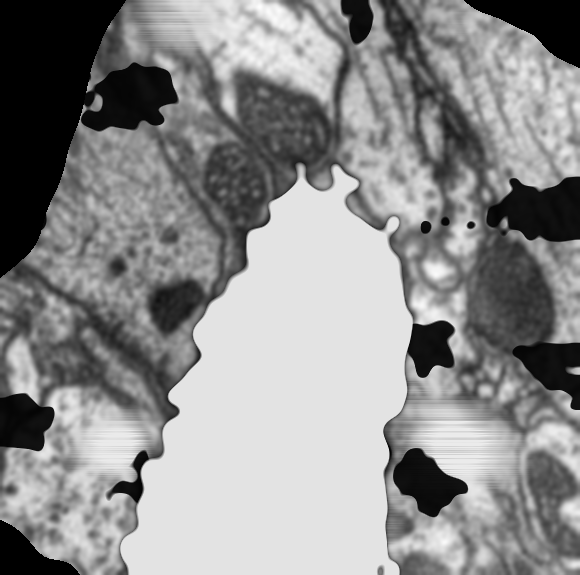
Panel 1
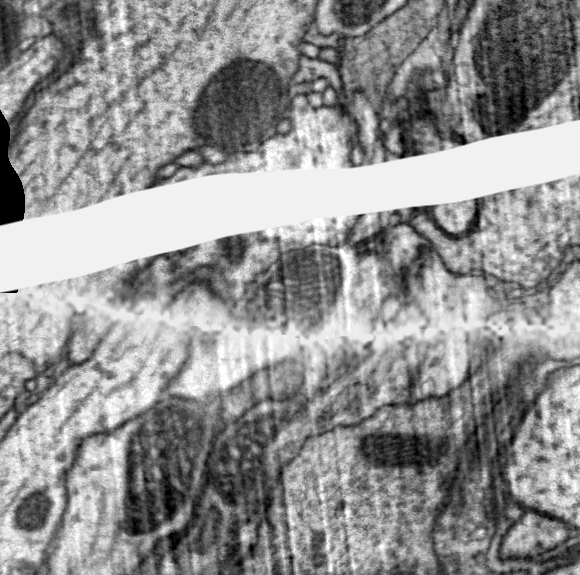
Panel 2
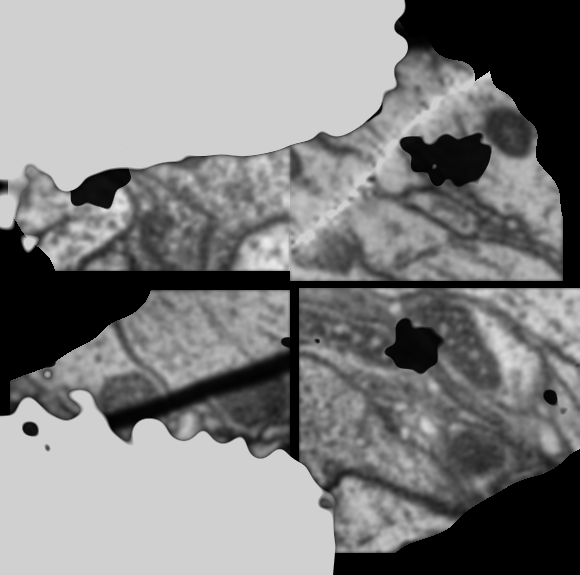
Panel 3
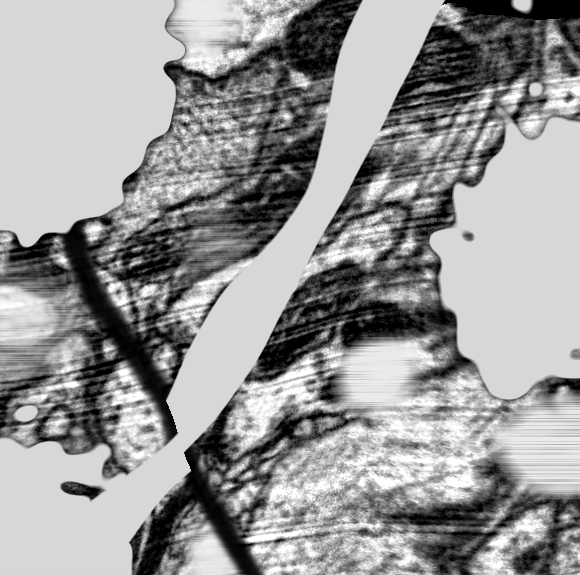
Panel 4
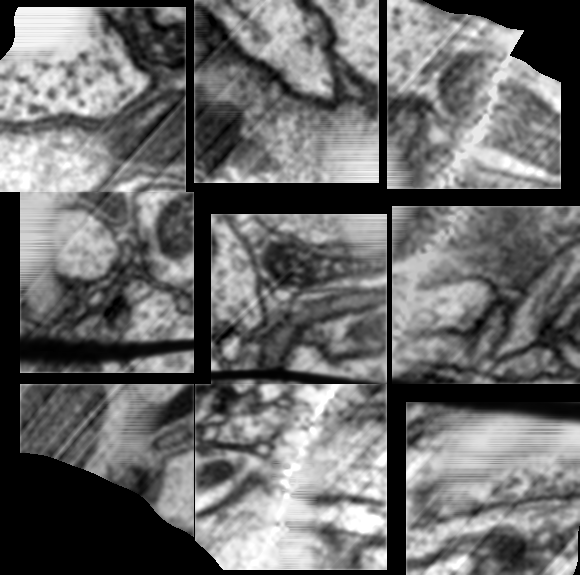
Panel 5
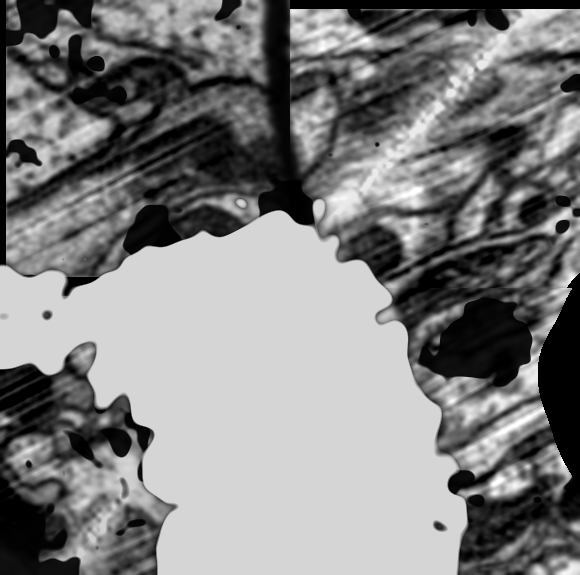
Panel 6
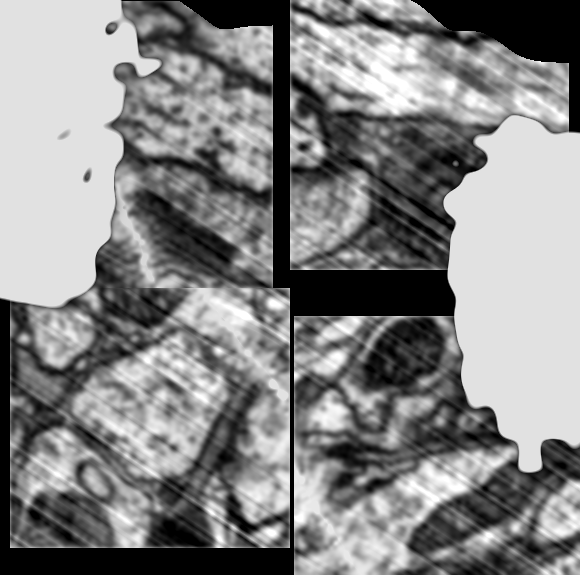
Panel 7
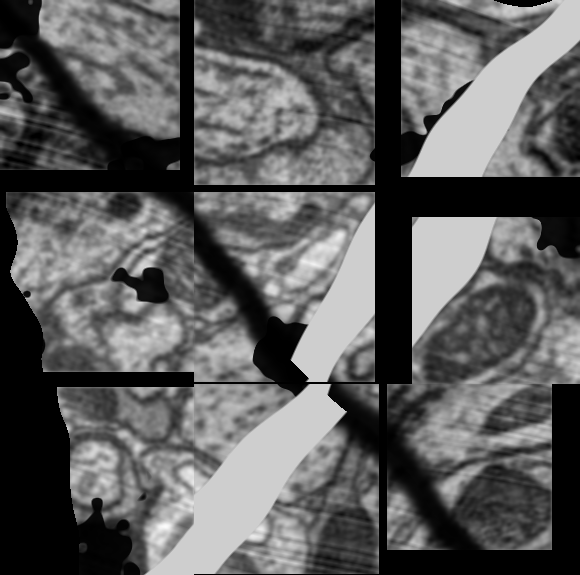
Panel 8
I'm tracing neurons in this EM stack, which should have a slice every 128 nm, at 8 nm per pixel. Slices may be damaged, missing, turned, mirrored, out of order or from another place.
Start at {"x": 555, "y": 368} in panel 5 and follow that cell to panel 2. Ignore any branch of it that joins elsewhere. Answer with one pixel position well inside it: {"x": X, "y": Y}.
{"x": 83, "y": 341}

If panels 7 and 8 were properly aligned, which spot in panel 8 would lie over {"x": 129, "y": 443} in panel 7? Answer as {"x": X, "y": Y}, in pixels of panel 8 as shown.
{"x": 220, "y": 429}

